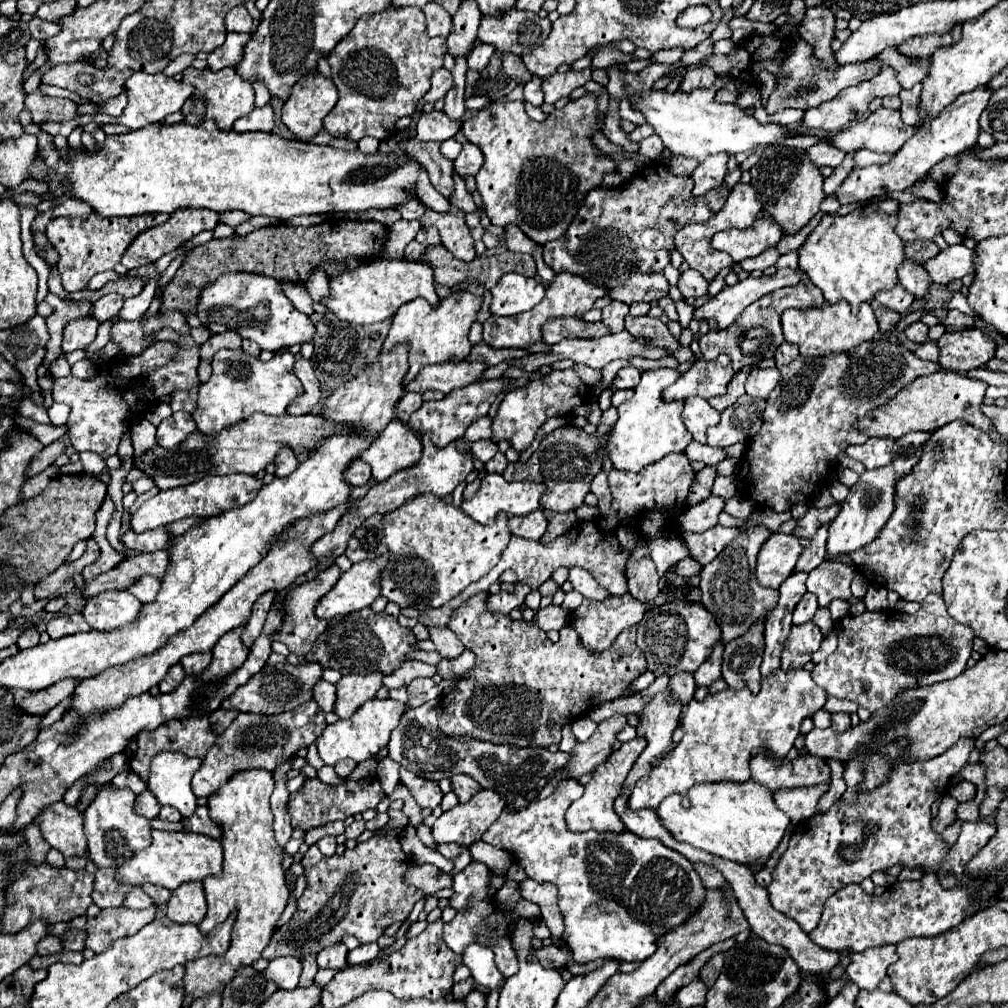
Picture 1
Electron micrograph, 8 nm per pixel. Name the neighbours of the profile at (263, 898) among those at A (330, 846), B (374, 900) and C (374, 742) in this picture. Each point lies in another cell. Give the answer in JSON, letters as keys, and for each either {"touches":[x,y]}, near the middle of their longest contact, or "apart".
{"A":"apart","B":{"touches":[267,945]},"C":"apart"}

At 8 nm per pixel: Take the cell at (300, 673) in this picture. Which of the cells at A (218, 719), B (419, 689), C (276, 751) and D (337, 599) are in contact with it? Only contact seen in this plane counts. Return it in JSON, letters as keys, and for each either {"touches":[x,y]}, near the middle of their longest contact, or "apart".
{"A":{"touches":[230,708]},"B":"apart","C":{"touches":[277,713]},"D":"apart"}

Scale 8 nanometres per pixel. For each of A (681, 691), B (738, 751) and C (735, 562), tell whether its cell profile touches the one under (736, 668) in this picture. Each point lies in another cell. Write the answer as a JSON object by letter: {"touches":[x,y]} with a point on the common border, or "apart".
{"A":"apart","B":{"touches":[748,688]},"C":{"touches":[743,633]}}

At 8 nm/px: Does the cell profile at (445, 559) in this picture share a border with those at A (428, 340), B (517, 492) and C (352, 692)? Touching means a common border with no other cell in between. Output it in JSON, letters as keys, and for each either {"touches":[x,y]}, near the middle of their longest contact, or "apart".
{"A":"apart","B":{"touches":[479,521]},"C":"apart"}

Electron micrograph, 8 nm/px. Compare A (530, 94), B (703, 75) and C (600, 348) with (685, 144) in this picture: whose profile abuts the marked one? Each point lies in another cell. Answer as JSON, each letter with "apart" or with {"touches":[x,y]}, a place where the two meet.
{"A":"apart","B":{"touches":[698,88]},"C":"apart"}

